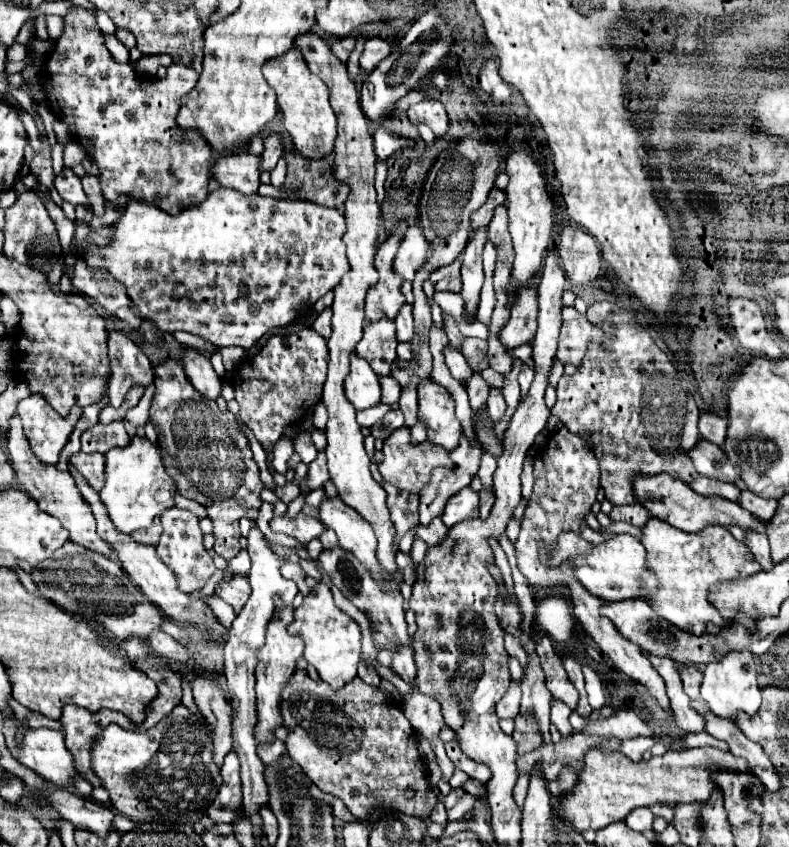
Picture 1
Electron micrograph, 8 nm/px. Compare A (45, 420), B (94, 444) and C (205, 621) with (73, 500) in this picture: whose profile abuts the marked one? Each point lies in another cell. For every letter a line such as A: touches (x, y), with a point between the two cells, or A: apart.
A: touches (29, 443)
B: apart
C: touches (91, 512)

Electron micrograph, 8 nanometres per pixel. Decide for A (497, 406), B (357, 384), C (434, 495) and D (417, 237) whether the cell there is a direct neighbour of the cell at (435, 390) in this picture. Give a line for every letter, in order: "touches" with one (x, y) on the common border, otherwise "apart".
A: apart
B: apart
C: touches (457, 444)
D: apart

